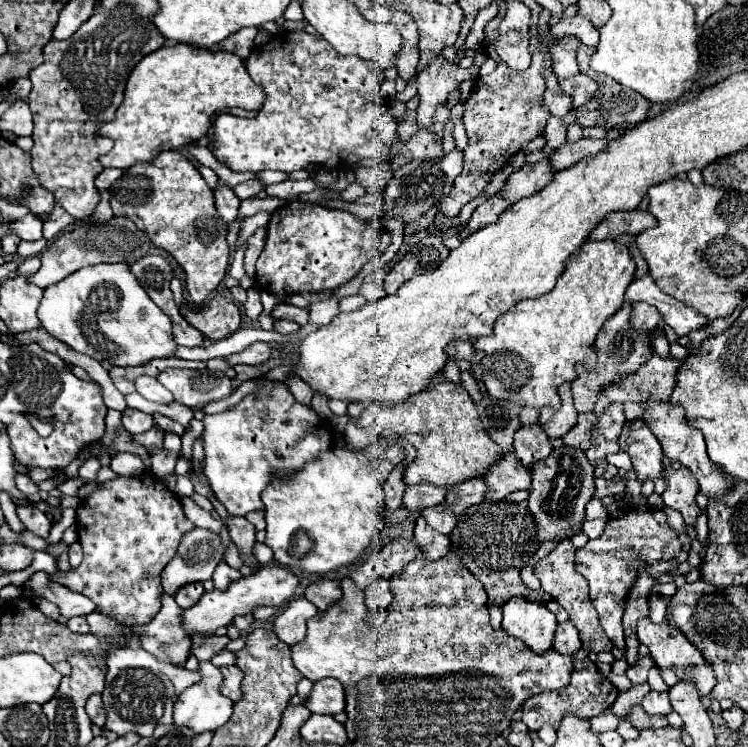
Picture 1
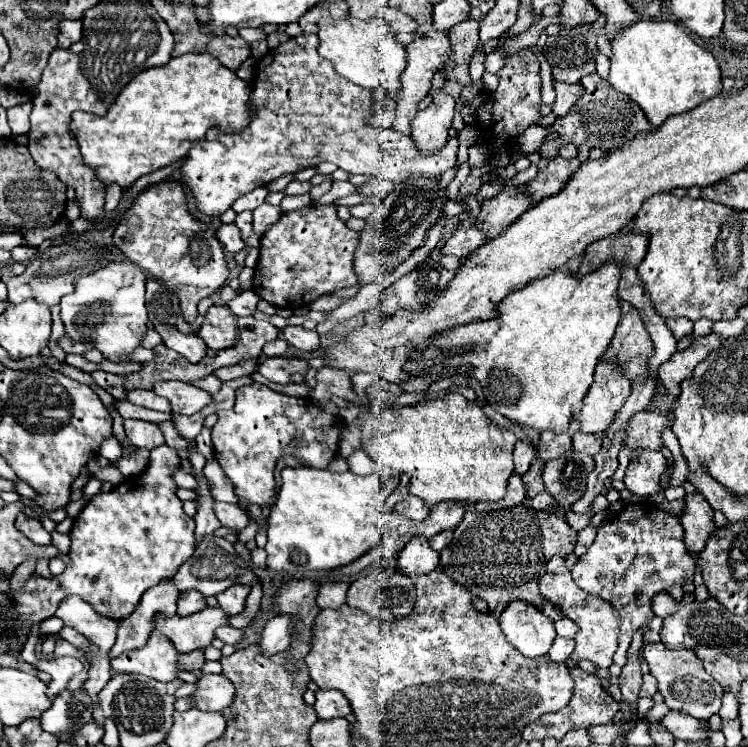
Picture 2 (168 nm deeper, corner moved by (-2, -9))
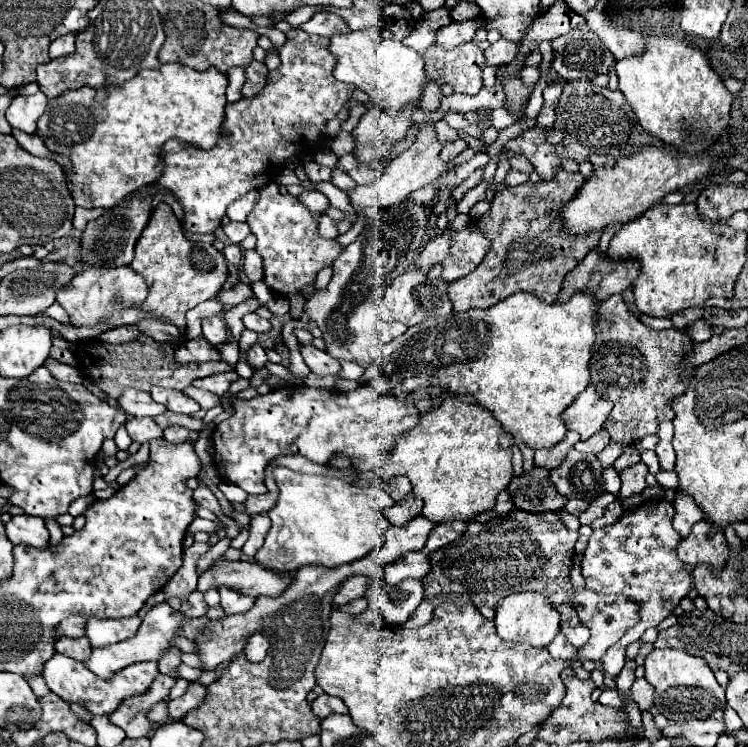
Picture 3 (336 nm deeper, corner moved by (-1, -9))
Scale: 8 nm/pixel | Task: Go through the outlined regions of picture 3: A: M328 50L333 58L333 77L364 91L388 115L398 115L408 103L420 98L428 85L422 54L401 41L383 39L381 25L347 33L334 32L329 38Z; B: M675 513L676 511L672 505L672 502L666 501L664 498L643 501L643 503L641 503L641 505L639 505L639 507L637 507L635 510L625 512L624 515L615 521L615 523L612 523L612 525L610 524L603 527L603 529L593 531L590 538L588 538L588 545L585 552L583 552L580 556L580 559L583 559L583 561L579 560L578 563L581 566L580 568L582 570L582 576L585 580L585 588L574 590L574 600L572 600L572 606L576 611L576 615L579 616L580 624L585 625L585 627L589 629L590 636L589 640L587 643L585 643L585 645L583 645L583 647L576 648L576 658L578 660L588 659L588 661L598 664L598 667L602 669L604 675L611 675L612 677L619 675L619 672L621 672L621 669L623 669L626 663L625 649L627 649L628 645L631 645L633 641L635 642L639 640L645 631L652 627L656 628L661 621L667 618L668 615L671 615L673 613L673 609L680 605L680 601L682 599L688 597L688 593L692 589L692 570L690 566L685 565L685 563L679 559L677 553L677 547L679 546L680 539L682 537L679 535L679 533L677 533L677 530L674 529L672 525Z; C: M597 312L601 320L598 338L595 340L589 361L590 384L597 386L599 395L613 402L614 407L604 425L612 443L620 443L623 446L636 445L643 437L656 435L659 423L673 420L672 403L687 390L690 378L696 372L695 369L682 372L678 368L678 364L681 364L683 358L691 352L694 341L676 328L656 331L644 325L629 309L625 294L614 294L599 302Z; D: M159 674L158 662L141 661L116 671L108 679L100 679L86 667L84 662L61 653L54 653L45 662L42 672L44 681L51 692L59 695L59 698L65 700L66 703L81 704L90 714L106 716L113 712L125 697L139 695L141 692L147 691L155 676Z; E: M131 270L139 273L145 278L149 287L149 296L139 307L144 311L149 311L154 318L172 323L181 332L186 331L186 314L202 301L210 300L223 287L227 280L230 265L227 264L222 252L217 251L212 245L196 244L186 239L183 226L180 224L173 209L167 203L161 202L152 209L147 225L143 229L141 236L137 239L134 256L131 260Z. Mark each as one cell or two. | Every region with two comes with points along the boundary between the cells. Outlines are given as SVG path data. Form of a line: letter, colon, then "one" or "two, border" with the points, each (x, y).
A: one
B: two, border (585, 588), (623, 594), (639, 608), (636, 623), (602, 656), (599, 664)
C: one
D: one
E: one

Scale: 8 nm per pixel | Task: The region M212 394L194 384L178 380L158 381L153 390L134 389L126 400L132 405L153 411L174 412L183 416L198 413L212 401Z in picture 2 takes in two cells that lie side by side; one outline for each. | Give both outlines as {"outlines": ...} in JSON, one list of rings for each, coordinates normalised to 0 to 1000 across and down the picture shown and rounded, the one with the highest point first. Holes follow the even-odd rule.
{"outlines":[[[[238,509],[211,510],[205,523],[218,534],[225,534],[229,552],[245,557],[265,553],[283,537],[283,527],[262,518],[259,514]]],[[[179,521],[170,525],[168,535],[176,539],[176,542],[194,545],[194,548],[229,552],[229,542],[225,534],[218,534],[205,522]]]]}

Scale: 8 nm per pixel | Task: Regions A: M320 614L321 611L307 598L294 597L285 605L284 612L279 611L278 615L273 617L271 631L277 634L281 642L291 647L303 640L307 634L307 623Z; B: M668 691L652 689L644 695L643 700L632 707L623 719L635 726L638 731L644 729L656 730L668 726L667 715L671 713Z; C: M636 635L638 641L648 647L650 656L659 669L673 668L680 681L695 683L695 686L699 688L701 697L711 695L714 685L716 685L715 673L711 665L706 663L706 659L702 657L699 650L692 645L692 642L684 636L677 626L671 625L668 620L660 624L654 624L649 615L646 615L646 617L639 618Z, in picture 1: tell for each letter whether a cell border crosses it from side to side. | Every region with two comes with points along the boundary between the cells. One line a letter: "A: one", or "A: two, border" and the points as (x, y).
A: one
B: two, border (639, 702), (641, 707), (648, 713), (666, 715)
C: one

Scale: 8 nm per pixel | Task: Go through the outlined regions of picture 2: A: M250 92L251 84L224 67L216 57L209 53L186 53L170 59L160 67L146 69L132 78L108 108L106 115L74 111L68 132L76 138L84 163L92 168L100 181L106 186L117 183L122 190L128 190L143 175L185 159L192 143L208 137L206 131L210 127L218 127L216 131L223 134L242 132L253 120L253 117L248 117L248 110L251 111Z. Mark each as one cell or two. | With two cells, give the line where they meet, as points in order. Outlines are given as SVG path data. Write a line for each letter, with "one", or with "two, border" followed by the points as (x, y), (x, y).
A: one

